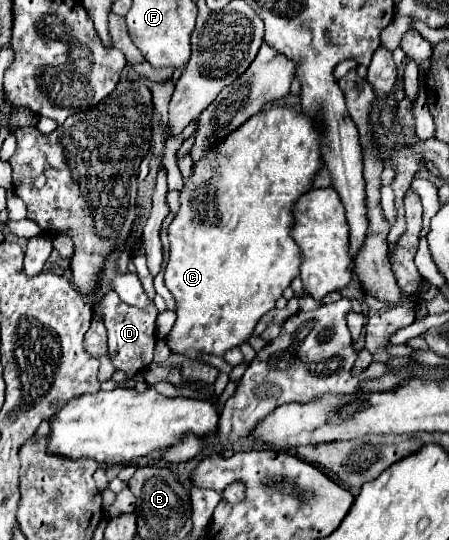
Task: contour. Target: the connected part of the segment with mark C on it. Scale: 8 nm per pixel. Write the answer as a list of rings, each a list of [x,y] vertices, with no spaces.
[[[269,105],[267,109],[261,111],[261,115],[253,115],[247,123],[243,123],[243,127],[239,127],[235,133],[231,133],[221,145],[213,147],[207,157],[203,157],[199,163],[193,165],[193,175],[185,181],[185,187],[181,189],[181,207],[179,213],[175,217],[175,221],[169,225],[169,241],[171,241],[171,261],[167,265],[165,271],[165,285],[171,291],[171,295],[175,297],[175,313],[177,313],[177,321],[171,329],[171,335],[167,339],[167,345],[171,349],[171,353],[177,355],[185,355],[193,361],[199,359],[199,355],[207,353],[207,355],[217,355],[223,357],[225,351],[239,347],[241,343],[245,343],[251,335],[253,329],[257,325],[257,321],[275,307],[275,301],[283,295],[283,289],[289,287],[291,279],[297,277],[299,273],[299,259],[301,259],[301,251],[297,247],[297,243],[291,239],[289,229],[293,223],[293,205],[297,201],[297,197],[301,197],[305,191],[311,189],[313,177],[315,173],[321,169],[321,151],[319,151],[319,143],[317,143],[317,125],[311,117],[305,117],[289,107],[279,107],[279,105]]]

